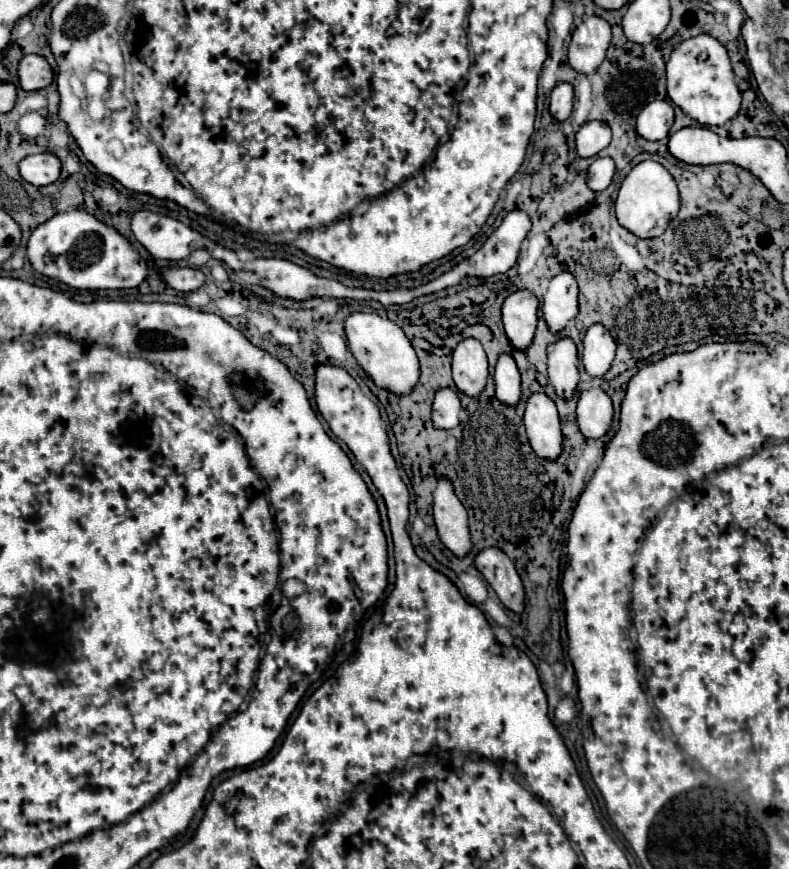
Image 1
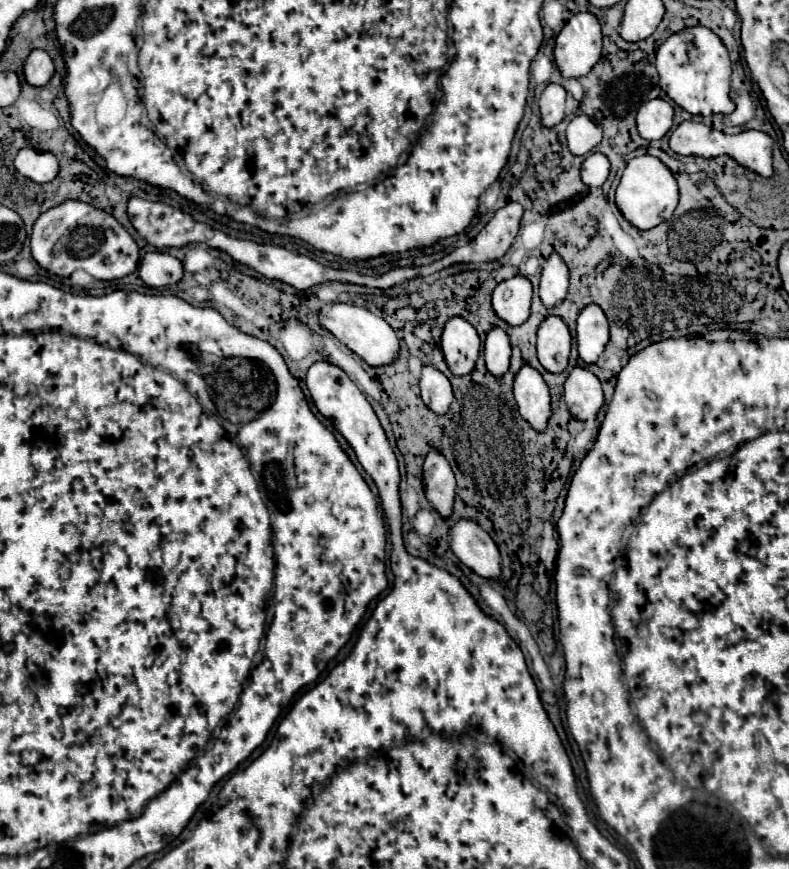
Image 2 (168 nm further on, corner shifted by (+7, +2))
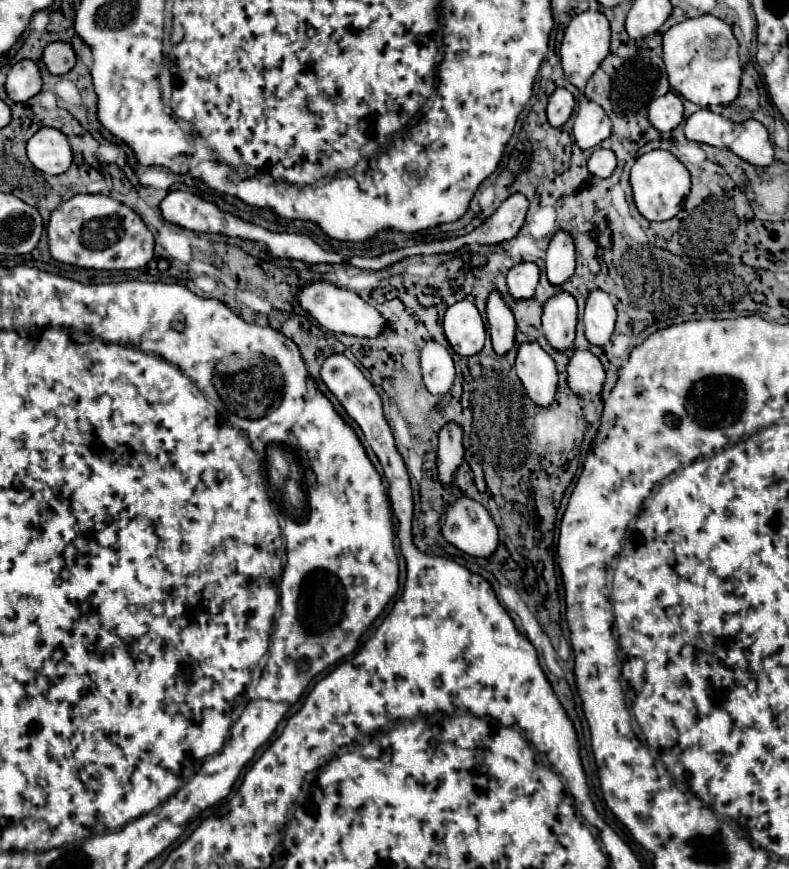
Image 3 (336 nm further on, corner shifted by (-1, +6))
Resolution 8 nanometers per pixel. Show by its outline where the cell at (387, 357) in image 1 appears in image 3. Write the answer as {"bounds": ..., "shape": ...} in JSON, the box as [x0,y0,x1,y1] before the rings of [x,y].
{"bounds":[298,283,388,339],"shape":[[[310,283],[300,287],[298,291],[298,303],[328,331],[332,333],[344,333],[344,335],[354,335],[354,337],[368,337],[376,339],[388,329],[388,321],[382,317],[382,313],[366,303],[362,297],[348,289],[334,287],[330,283]]]}

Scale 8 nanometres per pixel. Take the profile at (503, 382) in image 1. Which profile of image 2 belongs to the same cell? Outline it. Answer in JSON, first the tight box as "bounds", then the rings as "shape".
{"bounds":[484,327,510,375],"shape":[[[492,327],[484,343],[486,367],[492,375],[504,375],[510,367],[510,339],[504,329]]]}

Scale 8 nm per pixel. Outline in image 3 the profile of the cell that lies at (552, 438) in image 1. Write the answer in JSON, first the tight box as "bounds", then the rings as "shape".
{"bounds":[516,343,556,407],"shape":[[[524,343],[518,349],[516,373],[528,393],[528,397],[538,407],[548,407],[556,395],[556,365],[552,357],[538,343]]]}

